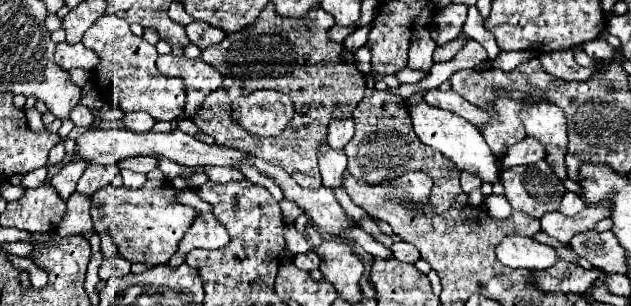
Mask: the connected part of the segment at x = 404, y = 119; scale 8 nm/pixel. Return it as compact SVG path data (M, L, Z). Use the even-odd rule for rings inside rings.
M373 90L371 96L365 96L357 104L353 112L353 122L355 136L343 152L349 158L347 170L357 180L363 180L373 186L383 184L387 180L395 180L407 172L421 170L433 178L433 190L427 198L427 204L435 214L443 214L445 210L449 210L451 200L463 192L459 186L459 168L455 168L455 164L451 164L451 160L447 160L441 152L427 148L427 144L423 144L419 136L415 136L409 108L401 96L393 94L391 90Z

